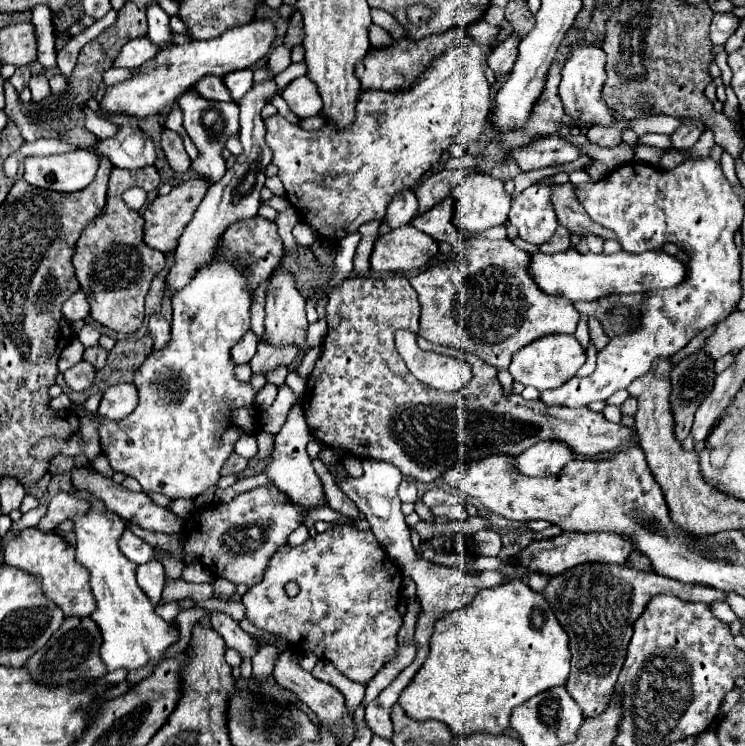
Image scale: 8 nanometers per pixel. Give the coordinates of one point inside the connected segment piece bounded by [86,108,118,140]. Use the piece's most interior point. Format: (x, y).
(102, 128)

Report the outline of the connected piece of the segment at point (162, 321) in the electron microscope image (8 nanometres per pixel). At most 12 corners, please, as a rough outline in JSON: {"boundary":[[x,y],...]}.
{"boundary":[[160,312],[150,316],[154,348],[168,342],[170,324]]}

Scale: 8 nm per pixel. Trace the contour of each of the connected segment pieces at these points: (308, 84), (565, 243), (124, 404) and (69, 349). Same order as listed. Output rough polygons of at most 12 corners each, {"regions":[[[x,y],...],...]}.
{"regions":[[[308,76],[292,80],[282,98],[298,118],[316,116],[324,106]],[[558,226],[554,236],[540,246],[544,254],[566,250],[570,232]],[[114,384],[98,414],[122,420],[136,408],[134,384]],[[78,340],[68,344],[58,360],[66,372],[82,360],[84,346]]]}

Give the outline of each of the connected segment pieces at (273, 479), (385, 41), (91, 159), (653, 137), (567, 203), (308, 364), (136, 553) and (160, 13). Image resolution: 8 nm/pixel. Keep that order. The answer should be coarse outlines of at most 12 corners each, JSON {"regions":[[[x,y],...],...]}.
{"regions":[[[302,404],[292,406],[264,468],[296,504],[322,506]],[[370,24],[368,34],[374,48],[390,44],[384,28]],[[72,150],[24,160],[36,188],[78,192],[98,156]],[[644,134],[636,146],[652,146],[658,150],[670,148],[666,134]],[[550,182],[558,222],[572,234],[604,240],[612,232],[592,224],[574,184]],[[312,348],[304,354],[298,374],[308,378],[316,360],[322,356],[322,348]],[[126,530],[120,538],[122,554],[146,564],[158,560],[152,546]],[[156,4],[148,6],[148,38],[170,48],[174,32],[170,16]]]}

